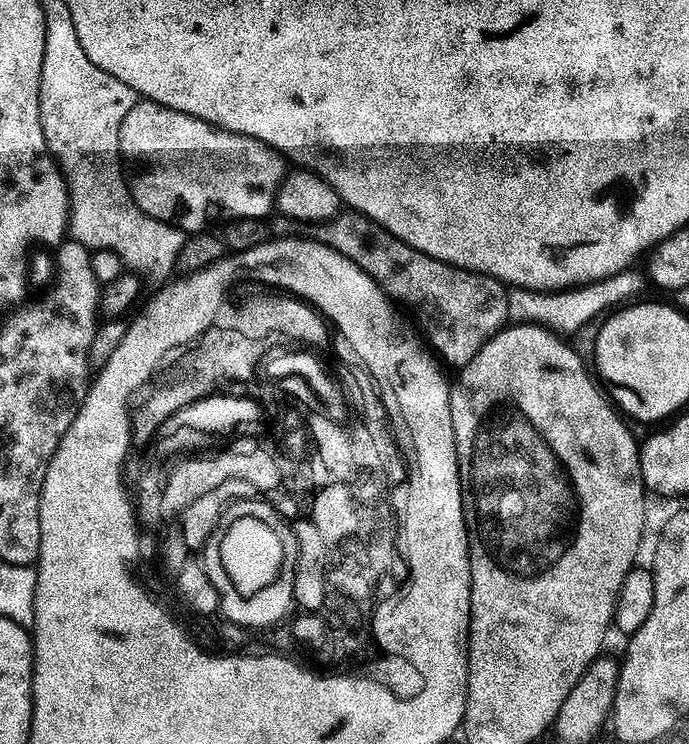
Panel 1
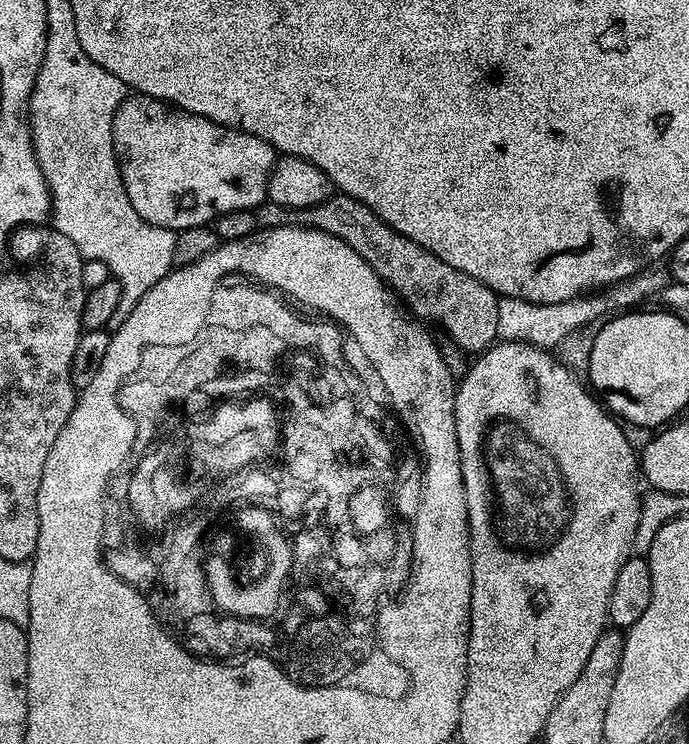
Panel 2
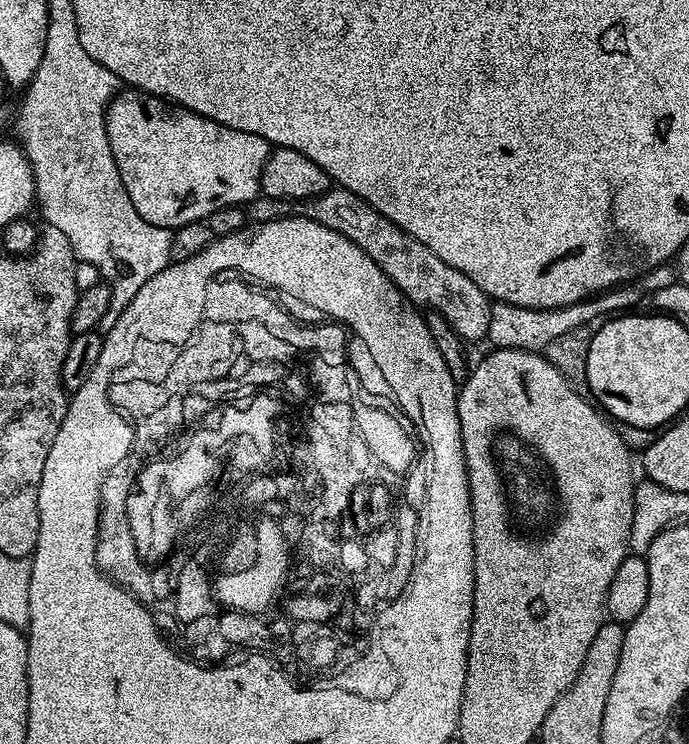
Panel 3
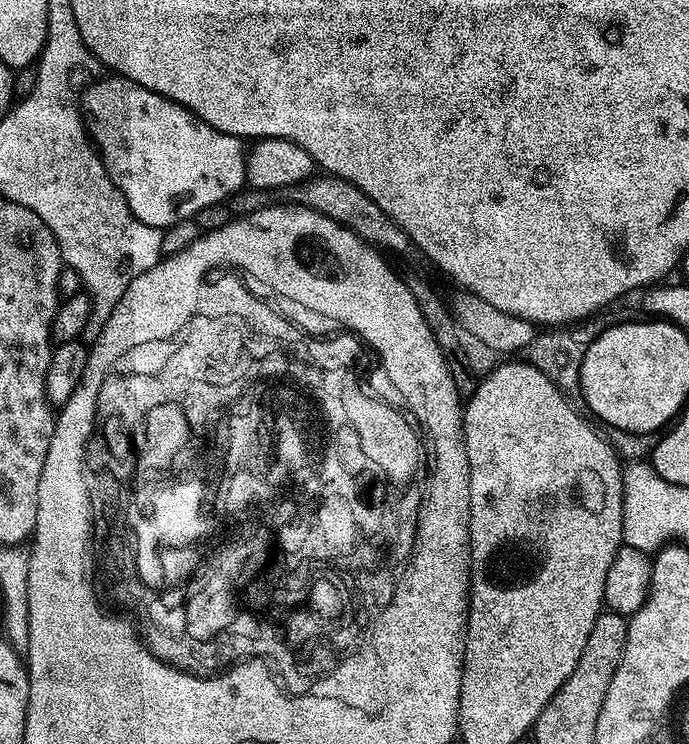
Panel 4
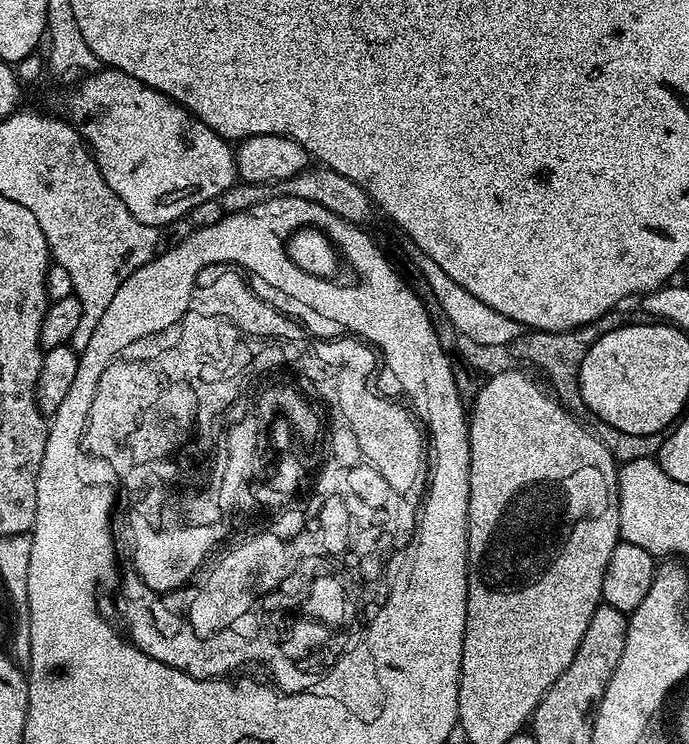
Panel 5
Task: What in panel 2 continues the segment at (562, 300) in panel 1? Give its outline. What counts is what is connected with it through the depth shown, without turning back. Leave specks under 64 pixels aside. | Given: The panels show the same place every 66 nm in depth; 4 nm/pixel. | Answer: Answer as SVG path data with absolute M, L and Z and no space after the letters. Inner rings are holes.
M660 267L644 269L620 279L599 292L591 292L566 302L532 303L525 299L501 297L498 310L498 338L503 341L522 341L549 350L559 347L567 334L588 322L607 317L609 314L639 307L644 300L661 295L672 283L671 273ZM613 311L613 312L612 312ZM612 312L612 313L608 313ZM608 313L608 314L607 314Z

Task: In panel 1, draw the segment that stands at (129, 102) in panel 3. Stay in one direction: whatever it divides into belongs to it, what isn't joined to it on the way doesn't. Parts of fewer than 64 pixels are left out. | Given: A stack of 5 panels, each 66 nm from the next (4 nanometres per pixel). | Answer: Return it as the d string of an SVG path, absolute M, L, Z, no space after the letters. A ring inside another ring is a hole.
M143 98L137 99L126 118L122 118L120 155L125 161L141 160L144 163L144 169L130 180L132 197L137 206L150 218L173 224L185 234L207 229L208 220L227 222L238 218L267 217L273 211L276 191L286 175L284 157L266 142L246 134L215 128L213 124L190 114L170 110L158 102Z

